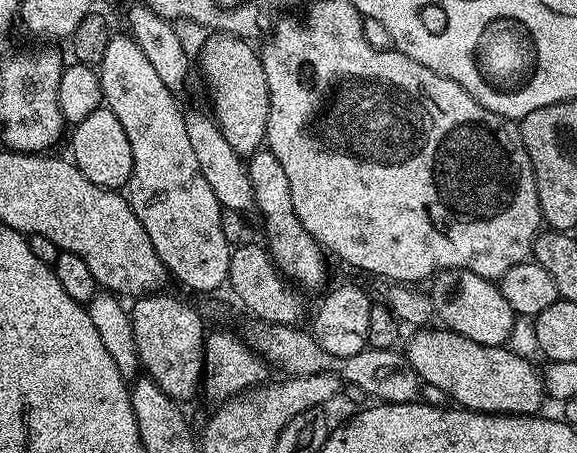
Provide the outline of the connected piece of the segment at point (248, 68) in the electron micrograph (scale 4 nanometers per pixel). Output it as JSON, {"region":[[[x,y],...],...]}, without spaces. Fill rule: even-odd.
{"region":[[[214,33],[202,45],[202,77],[206,80],[206,89],[210,92],[210,101],[214,104],[212,116],[218,124],[218,129],[228,141],[233,151],[243,159],[257,153],[263,148],[266,139],[266,124],[270,110],[270,92],[268,79],[264,75],[262,59],[257,48],[253,49],[251,42],[245,37],[233,37],[227,33]]]}

